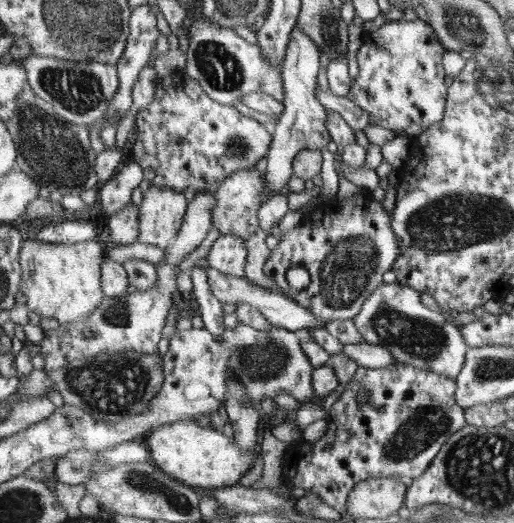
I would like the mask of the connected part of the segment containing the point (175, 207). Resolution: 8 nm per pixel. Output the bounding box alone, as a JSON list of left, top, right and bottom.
[138,184,189,251]

